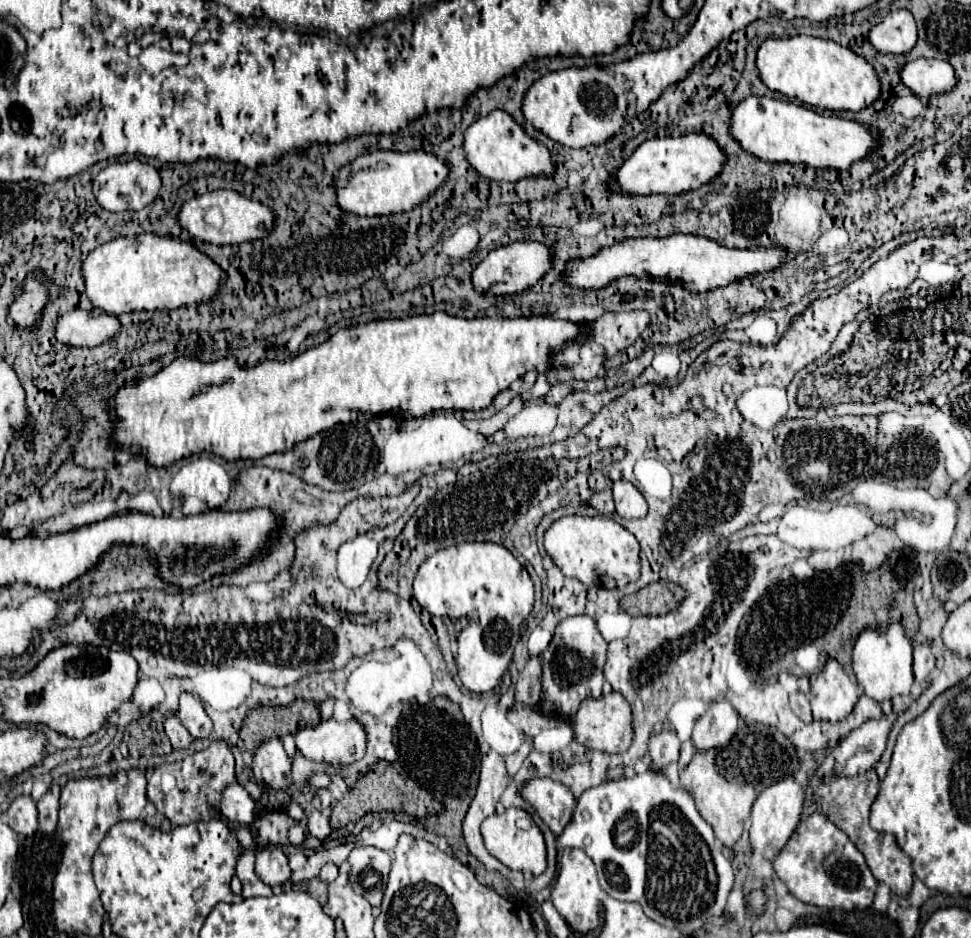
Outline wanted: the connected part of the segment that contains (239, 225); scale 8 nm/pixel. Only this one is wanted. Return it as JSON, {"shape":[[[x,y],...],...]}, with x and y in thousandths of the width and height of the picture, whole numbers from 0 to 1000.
{"shape":[[[213,205],[209,209],[201,209],[188,217],[182,230],[184,241],[193,247],[199,258],[215,258],[215,260],[246,260],[263,254],[273,254],[281,239],[281,226],[269,215],[256,213],[246,205]]]}

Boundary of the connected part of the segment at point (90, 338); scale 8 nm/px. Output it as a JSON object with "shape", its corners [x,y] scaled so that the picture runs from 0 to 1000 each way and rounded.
{"shape":[[[83,328],[63,335],[57,343],[57,360],[69,369],[100,369],[123,354],[118,337]]]}

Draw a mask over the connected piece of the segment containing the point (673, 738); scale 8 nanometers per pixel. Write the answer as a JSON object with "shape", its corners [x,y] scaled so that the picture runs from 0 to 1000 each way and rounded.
{"shape":[[[681,778],[679,783],[670,783],[668,787],[668,806],[670,819],[685,821],[691,812],[699,810],[699,787],[695,778]]]}

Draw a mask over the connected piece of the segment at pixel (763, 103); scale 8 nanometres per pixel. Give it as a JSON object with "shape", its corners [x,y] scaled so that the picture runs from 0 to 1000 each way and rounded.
{"shape":[[[769,102],[761,111],[753,113],[751,141],[767,162],[773,162],[782,171],[833,175],[837,179],[862,181],[870,181],[878,173],[887,171],[903,151],[903,147],[885,130],[848,124],[835,115],[790,102]]]}

